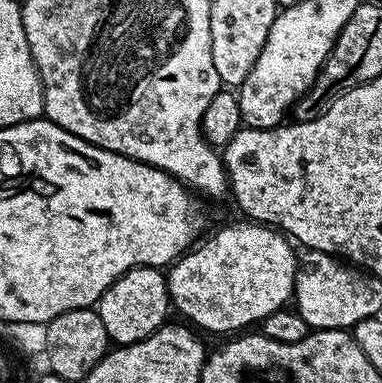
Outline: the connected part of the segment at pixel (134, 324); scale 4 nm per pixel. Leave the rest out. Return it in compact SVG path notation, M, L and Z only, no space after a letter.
M136 266L128 270L105 291L96 305L109 340L120 347L143 341L155 333L163 326L168 309L170 311L167 278L155 266Z

